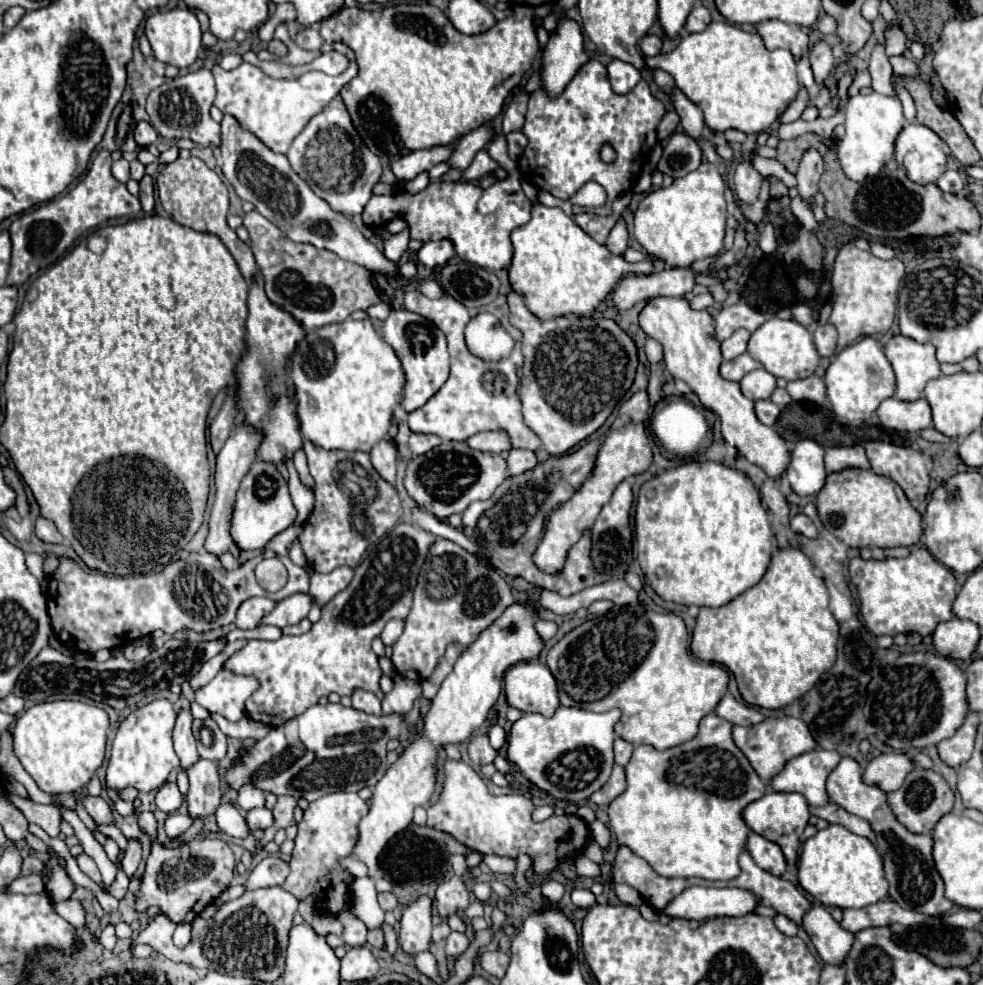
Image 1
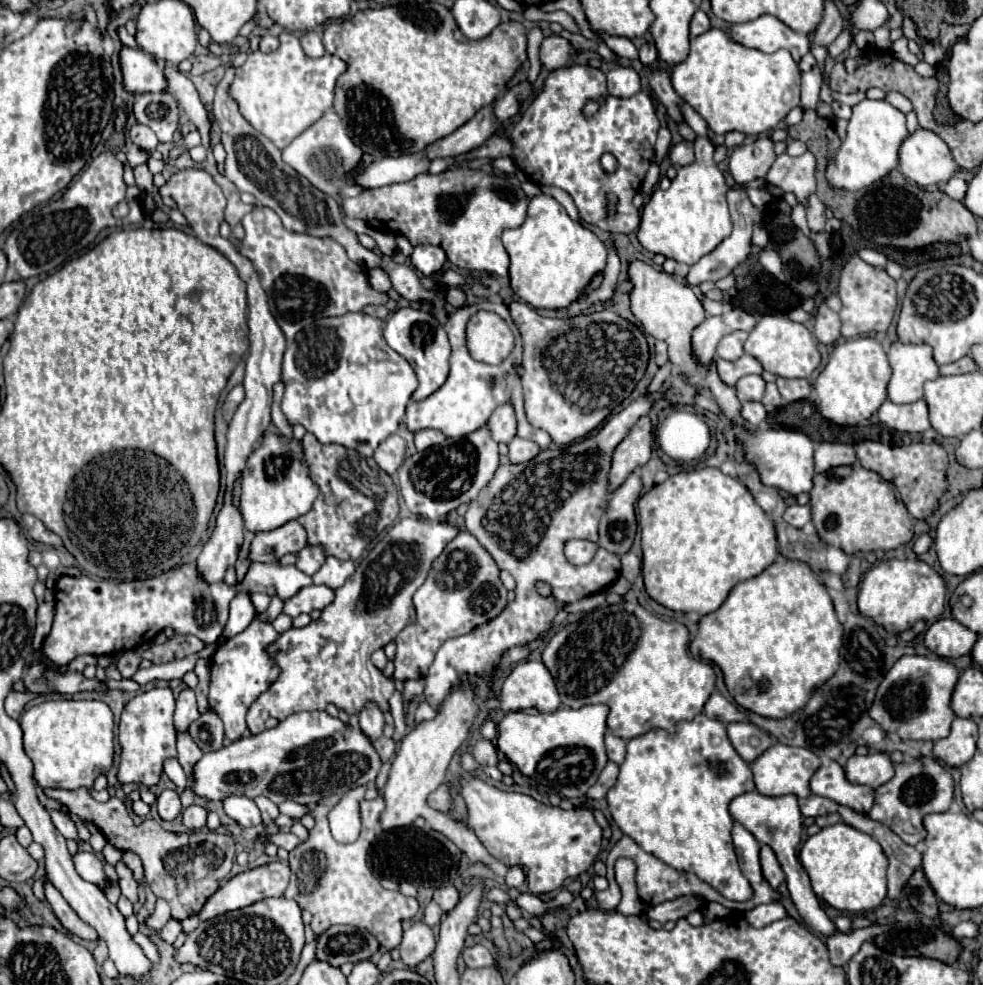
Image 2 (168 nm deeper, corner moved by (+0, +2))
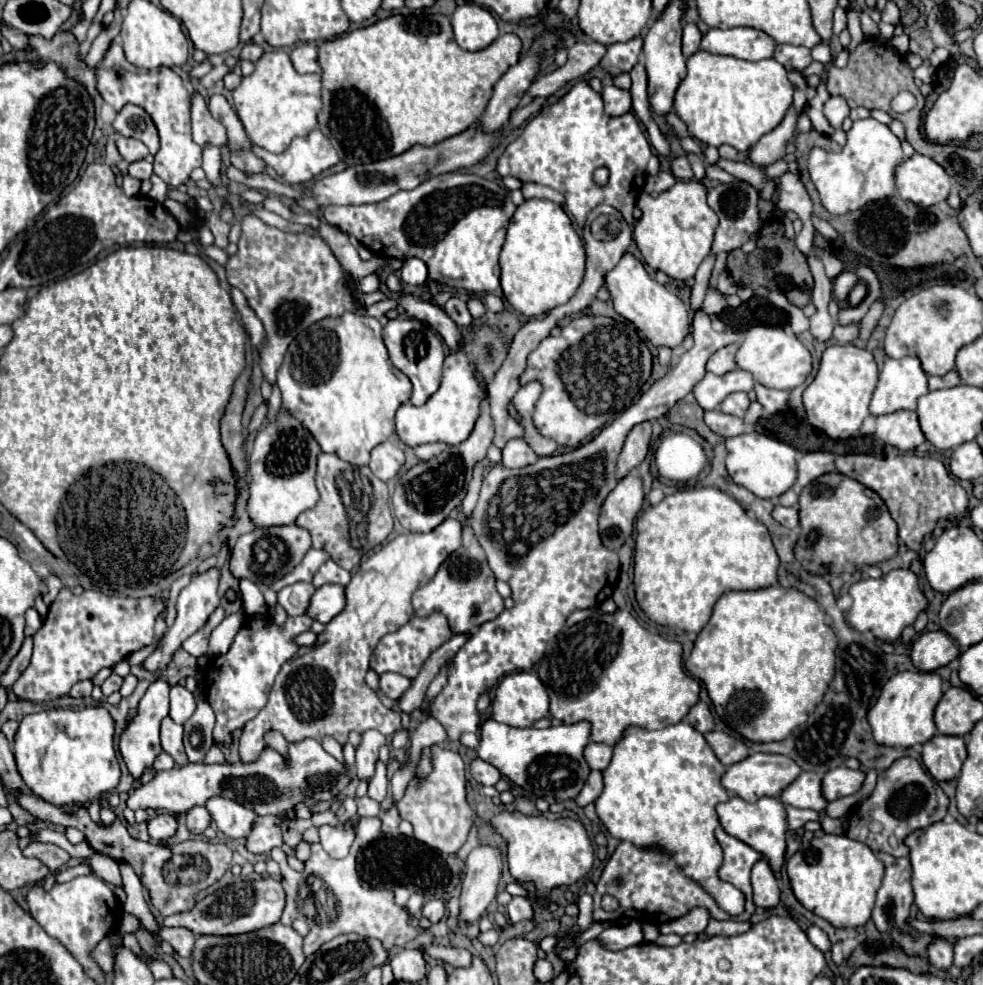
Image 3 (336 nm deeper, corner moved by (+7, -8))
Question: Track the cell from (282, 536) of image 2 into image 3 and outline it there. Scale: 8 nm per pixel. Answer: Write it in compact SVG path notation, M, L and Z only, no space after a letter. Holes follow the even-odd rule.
M282 525L282 527L260 527L254 529L246 535L242 535L236 543L236 547L232 549L230 555L230 573L236 579L250 579L256 585L270 585L272 581L284 577L288 571L292 571L292 567L296 567L300 563L300 559L306 555L306 551L310 549L310 535L308 531L292 525Z

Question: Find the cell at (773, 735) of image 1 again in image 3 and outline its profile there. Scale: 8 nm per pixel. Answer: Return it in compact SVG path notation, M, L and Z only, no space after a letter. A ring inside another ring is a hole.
M710 731L704 737L710 743L710 747L714 749L716 757L728 767L748 757L748 747L744 745L744 741L732 737L724 731Z

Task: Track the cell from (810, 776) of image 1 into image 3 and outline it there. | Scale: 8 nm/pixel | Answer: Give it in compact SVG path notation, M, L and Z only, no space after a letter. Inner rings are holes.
M754 753L750 757L746 757L744 761L728 767L728 771L722 777L722 785L728 789L728 793L738 795L748 803L756 803L762 797L780 797L782 789L788 787L800 773L802 773L802 767L796 761L788 759L786 755Z

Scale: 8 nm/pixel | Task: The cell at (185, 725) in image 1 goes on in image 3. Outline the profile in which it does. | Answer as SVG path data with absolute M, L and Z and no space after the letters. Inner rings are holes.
M174 685L170 689L170 717L172 717L172 721L186 723L194 711L196 711L194 695L186 687Z

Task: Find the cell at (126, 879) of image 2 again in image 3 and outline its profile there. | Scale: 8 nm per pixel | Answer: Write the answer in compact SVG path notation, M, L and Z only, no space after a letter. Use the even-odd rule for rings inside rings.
M122 913L120 923L118 923L118 929L120 929L122 933L134 933L138 927L140 927L140 921L138 921L134 915L130 915L130 913Z

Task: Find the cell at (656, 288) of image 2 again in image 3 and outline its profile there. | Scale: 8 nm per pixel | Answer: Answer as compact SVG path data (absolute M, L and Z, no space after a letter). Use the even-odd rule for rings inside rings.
M624 253L620 263L612 271L608 271L606 287L612 295L616 313L620 313L624 319L634 323L652 345L656 347L664 345L676 349L684 343L686 335L690 333L690 315L686 305L676 293L668 291L668 287L656 283L648 275L644 265L638 259L634 259L630 253Z

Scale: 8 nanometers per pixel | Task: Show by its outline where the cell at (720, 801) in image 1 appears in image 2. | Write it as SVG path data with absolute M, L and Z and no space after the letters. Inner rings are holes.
M701 713L693 721L681 721L673 731L651 729L639 737L629 739L625 761L619 765L615 787L611 787L607 793L607 803L609 811L613 811L613 821L617 827L635 839L635 843L647 853L659 857L679 871L695 873L729 901L749 901L751 885L737 865L731 841L733 819L727 807L733 797L753 789L753 773L729 743L725 725Z

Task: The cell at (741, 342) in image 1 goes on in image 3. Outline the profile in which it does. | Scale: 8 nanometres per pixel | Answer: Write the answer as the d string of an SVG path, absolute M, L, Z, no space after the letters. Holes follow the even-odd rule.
M728 345L728 347L722 347L718 349L706 363L706 371L714 373L714 375L724 375L732 369L736 369L736 361L734 361L734 355L736 355L736 345Z

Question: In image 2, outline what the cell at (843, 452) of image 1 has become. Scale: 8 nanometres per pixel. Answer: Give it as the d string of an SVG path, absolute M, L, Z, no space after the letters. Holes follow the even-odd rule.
M819 443L815 449L815 473L825 473L831 467L853 465L857 461L853 445Z

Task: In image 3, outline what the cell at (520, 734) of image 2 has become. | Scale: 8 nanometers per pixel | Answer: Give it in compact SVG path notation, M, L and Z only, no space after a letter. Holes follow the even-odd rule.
M488 719L482 725L478 757L494 765L506 779L516 783L518 787L534 793L536 797L552 797L556 801L576 799L582 791L590 765L584 759L584 747L590 743L590 723L578 721L572 725L560 723L548 729L534 727L510 727Z

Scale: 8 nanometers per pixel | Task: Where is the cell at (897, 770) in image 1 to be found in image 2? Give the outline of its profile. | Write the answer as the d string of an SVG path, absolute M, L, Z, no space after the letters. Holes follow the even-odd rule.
M867 753L863 757L853 755L847 759L843 771L847 781L857 785L867 785L871 789L877 789L895 775L893 763L885 753Z

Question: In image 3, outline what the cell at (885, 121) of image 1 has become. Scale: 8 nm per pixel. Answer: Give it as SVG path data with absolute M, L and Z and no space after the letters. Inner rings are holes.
M868 117L852 123L846 133L846 145L840 153L826 153L822 149L812 149L808 157L810 179L818 189L822 205L834 213L844 215L864 207L870 201L884 199L892 195L894 189L894 169L904 159L900 139L888 129L888 125Z

